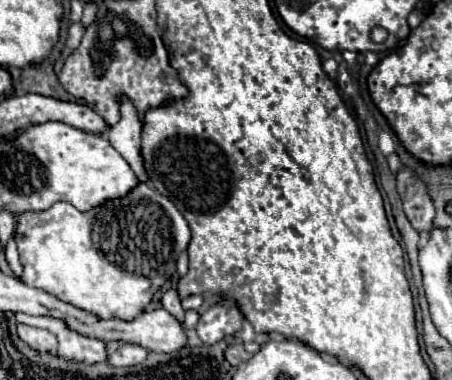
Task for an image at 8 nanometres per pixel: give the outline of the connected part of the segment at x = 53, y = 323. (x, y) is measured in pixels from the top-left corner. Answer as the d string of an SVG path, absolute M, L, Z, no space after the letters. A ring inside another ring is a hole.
M16 314L16 320L20 324L28 324L28 326L50 330L58 338L58 356L62 360L96 364L96 362L104 362L108 358L108 354L106 354L106 342L104 340L72 332L68 328L68 324L64 324L64 320L60 320L60 318Z

